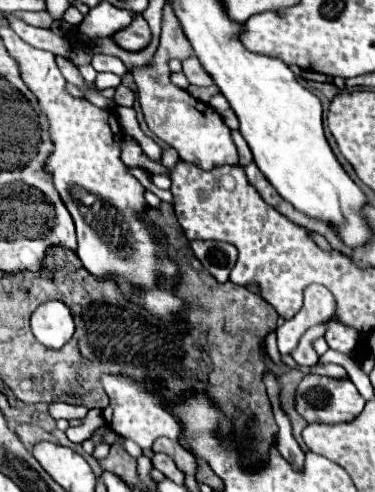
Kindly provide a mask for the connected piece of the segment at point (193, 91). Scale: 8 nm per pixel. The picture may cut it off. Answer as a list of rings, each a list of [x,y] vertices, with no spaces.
[[[189,86],[187,88],[187,92],[193,96],[193,98],[197,98],[197,100],[203,100],[203,102],[207,102],[215,92],[217,92],[217,86],[209,86],[209,88],[199,88],[199,86]]]

